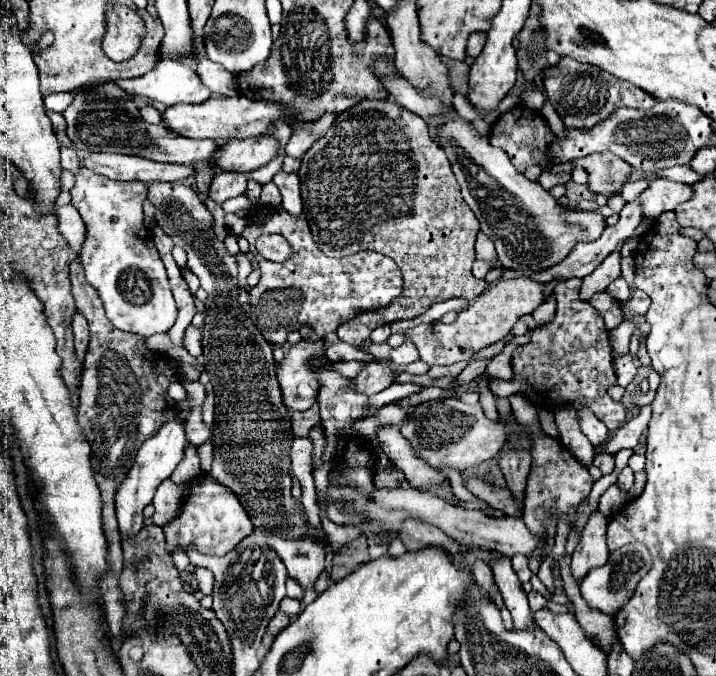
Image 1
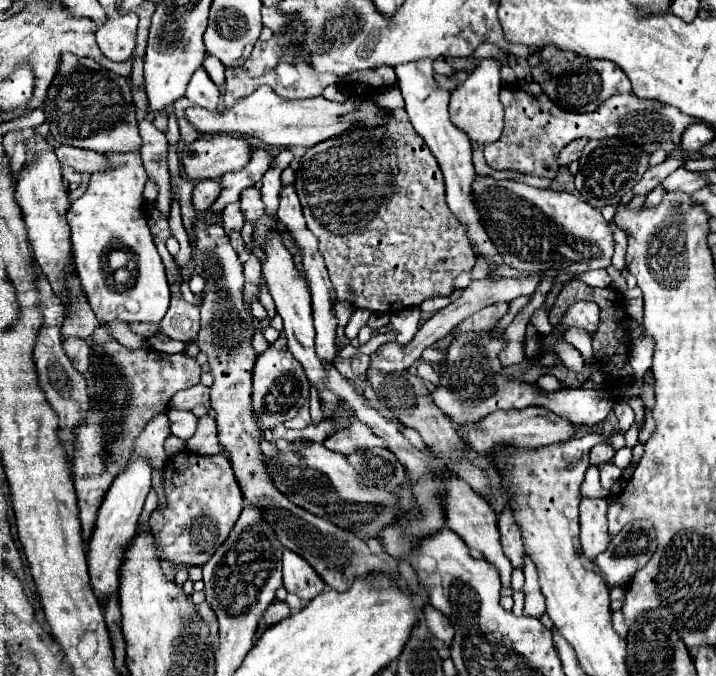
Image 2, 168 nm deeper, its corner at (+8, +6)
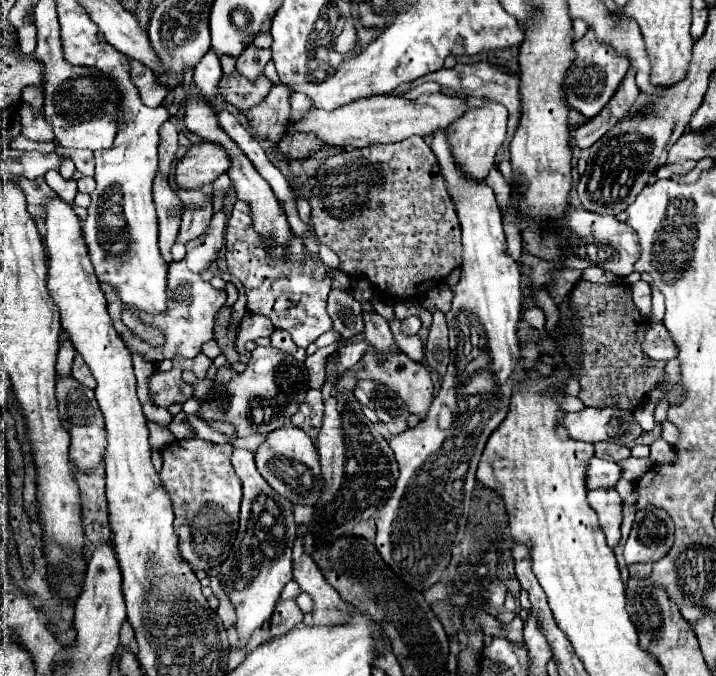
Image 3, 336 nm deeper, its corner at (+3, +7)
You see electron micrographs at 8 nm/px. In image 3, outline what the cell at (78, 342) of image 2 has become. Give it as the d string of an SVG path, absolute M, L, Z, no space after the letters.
M77 354L75 356L75 362L73 362L73 372L71 372L71 376L79 382L79 384L83 384L83 386L89 386L89 388L95 388L95 378L93 378L93 374L91 374L91 370L87 368L87 364L83 362L83 358Z

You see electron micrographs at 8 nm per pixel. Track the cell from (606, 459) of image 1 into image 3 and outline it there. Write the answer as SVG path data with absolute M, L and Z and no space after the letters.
M599 442L595 444L595 456L611 462L621 462L631 456L631 450L627 446L615 444L615 442Z

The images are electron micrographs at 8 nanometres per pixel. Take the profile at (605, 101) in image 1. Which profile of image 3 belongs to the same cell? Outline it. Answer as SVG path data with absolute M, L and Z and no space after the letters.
M591 28L587 30L587 34L581 40L575 42L575 52L577 52L577 58L565 78L565 94L567 94L567 102L571 108L575 108L583 116L591 118L591 116L599 114L601 108L611 100L611 96L619 88L619 84L625 78L631 64L629 64L627 56L615 52L615 48L597 42L595 32Z

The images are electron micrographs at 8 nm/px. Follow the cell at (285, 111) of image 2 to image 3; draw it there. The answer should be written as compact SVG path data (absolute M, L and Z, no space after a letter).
M423 94L415 100L407 100L403 96L371 96L367 100L357 100L355 104L347 104L335 112L323 112L323 110L311 110L305 114L295 128L299 132L315 132L319 140L323 140L327 146L373 146L373 144L387 144L387 142L401 142L409 136L433 136L435 132L445 130L449 124L453 124L457 118L461 118L467 112L465 100L457 96L445 96L445 94Z

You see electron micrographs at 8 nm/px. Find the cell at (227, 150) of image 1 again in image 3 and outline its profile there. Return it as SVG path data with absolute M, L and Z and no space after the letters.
M203 142L191 146L187 154L177 162L175 182L183 190L195 190L205 184L211 184L219 174L227 172L229 156L215 144Z

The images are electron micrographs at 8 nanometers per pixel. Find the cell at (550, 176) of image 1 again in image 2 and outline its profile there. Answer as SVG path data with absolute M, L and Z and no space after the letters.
M576 139L564 147L557 157L560 166L568 166L571 162L579 160L588 141L586 139Z

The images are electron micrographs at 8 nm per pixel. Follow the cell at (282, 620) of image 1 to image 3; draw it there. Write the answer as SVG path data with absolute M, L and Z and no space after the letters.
M281 600L271 616L271 636L279 638L303 622L303 612L295 600Z

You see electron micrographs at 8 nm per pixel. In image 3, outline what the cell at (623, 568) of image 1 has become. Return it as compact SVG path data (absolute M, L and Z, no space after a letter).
M653 506L639 510L635 516L639 518L631 528L623 550L625 564L661 560L673 546L675 526L671 516L665 510Z

